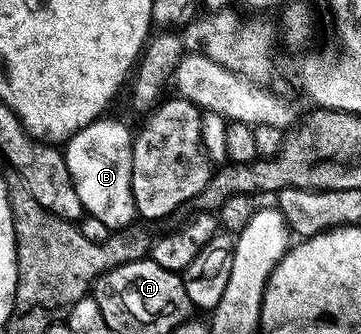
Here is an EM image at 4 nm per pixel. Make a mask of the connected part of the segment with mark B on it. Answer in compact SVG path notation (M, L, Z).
M107 119L94 120L89 126L85 126L77 134L73 134L71 139L66 141L65 155L69 166L69 174L73 178L77 190L77 198L81 198L83 203L84 213L105 222L105 226L109 226L112 230L118 230L132 227L137 220L135 203L133 202L133 186L131 185L133 132L132 129L127 129L121 121Z

